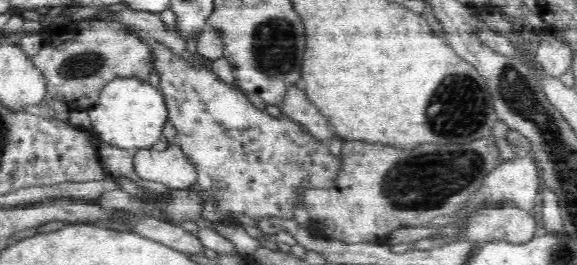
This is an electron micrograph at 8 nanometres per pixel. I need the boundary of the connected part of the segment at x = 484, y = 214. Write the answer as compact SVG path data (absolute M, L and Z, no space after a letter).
M506 203L475 214L470 219L465 240L476 243L504 240L520 244L528 242L536 230L538 224L528 211Z

